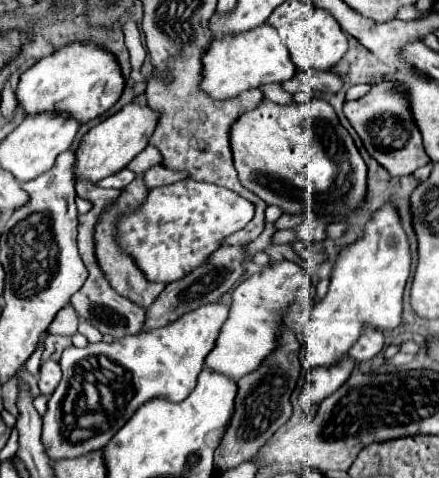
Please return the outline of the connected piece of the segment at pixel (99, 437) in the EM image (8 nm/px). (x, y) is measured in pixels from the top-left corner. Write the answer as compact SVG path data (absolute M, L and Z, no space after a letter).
M209 303L155 331L129 335L111 345L95 343L83 349L65 349L59 361L63 379L51 395L43 417L47 455L57 461L103 449L145 401L153 397L183 401L197 385L203 361L211 353L227 315L227 305Z

